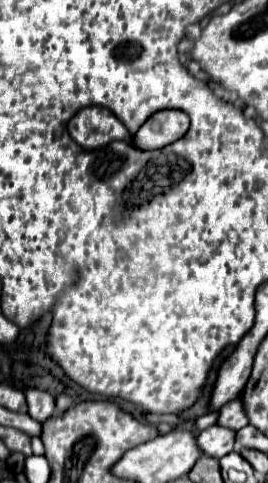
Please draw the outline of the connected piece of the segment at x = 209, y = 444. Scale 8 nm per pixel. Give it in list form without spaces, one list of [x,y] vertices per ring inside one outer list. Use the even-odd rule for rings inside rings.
[[[214,425],[214,427],[208,427],[208,429],[198,433],[198,445],[204,451],[204,455],[220,459],[220,457],[224,457],[236,449],[234,437],[236,437],[234,429]]]

